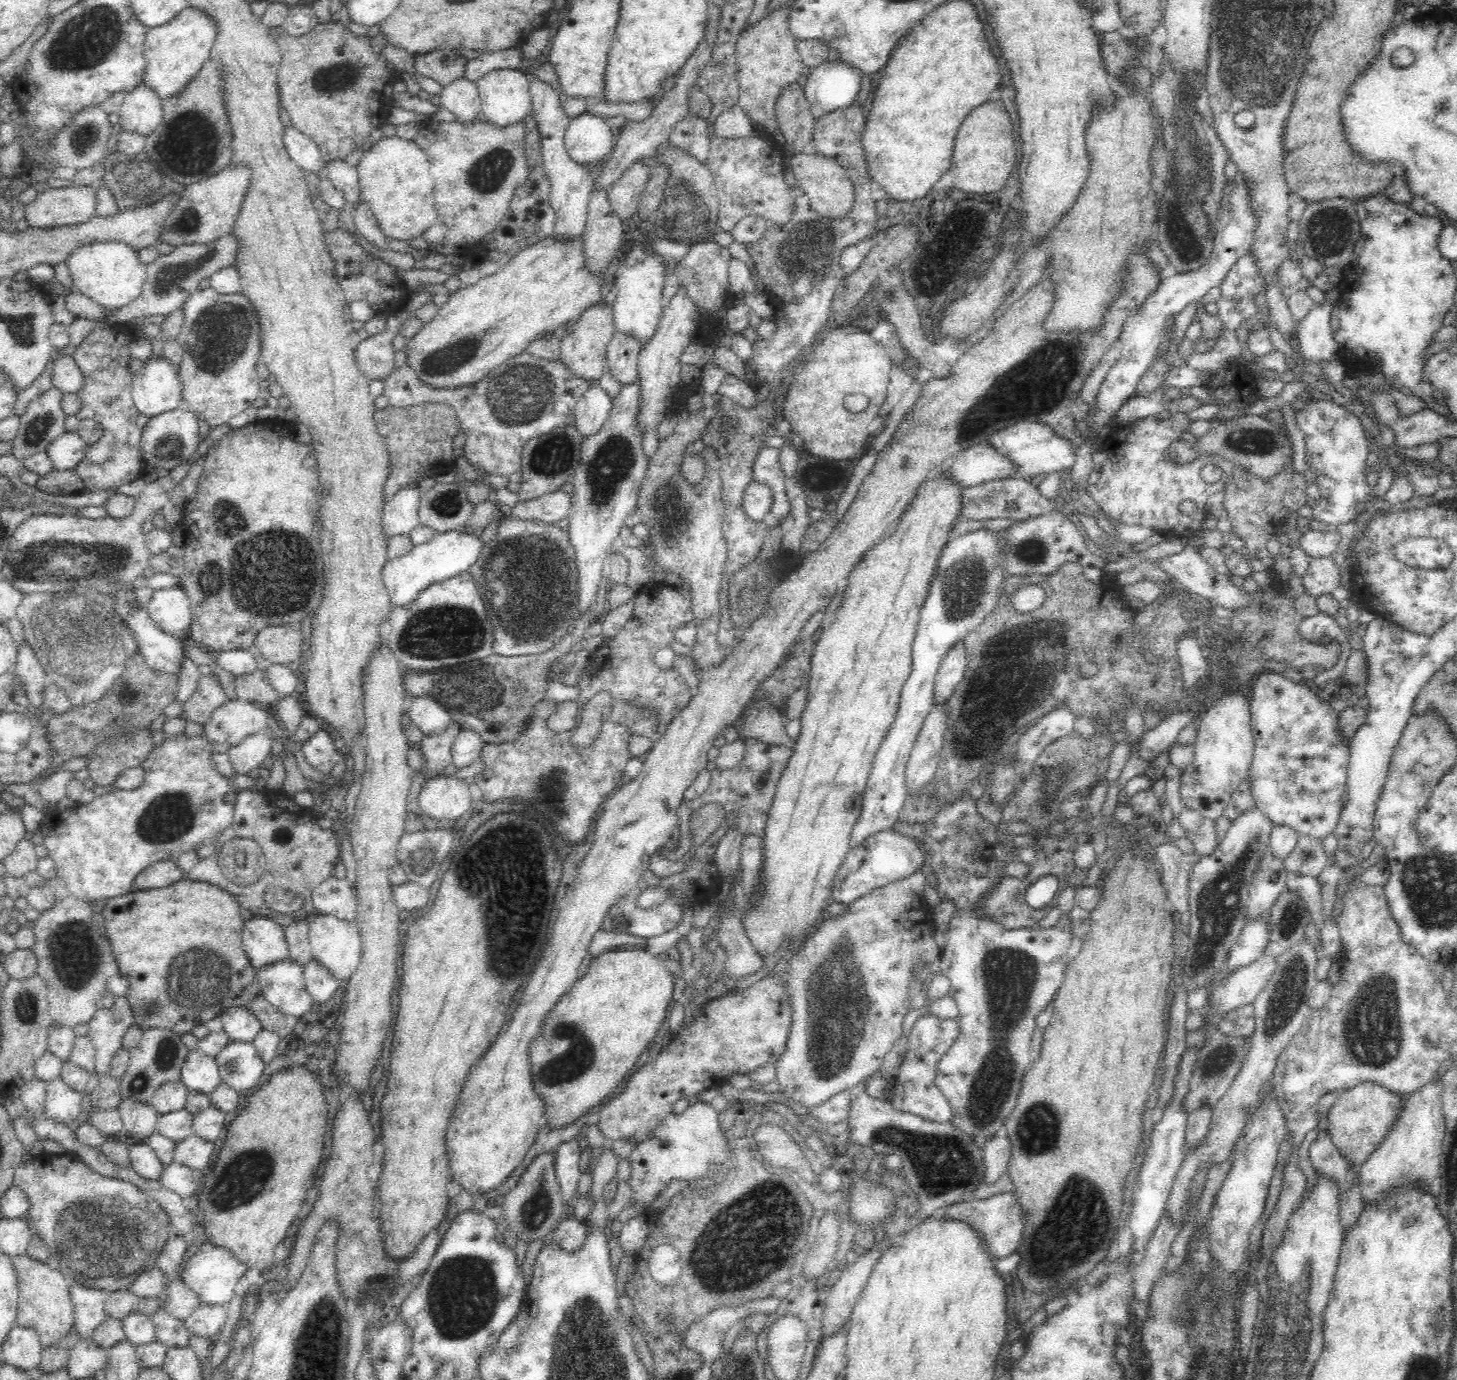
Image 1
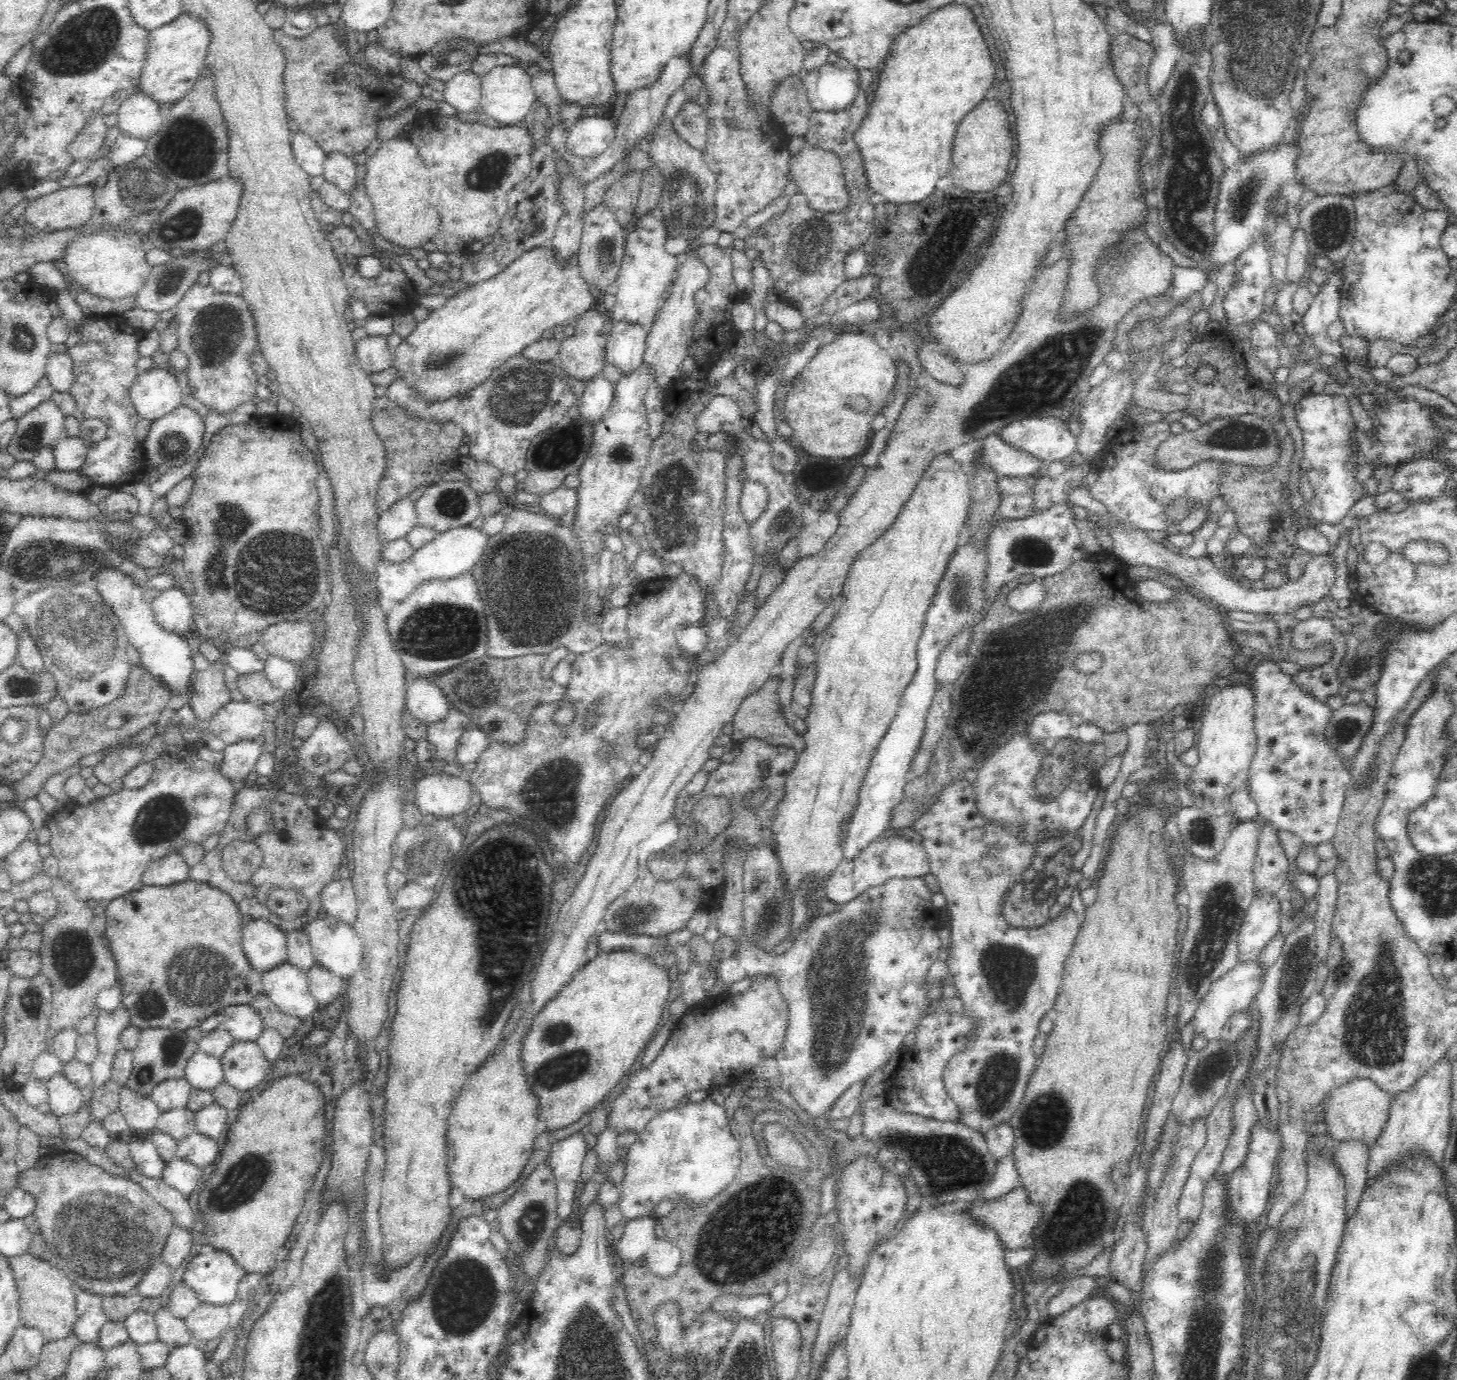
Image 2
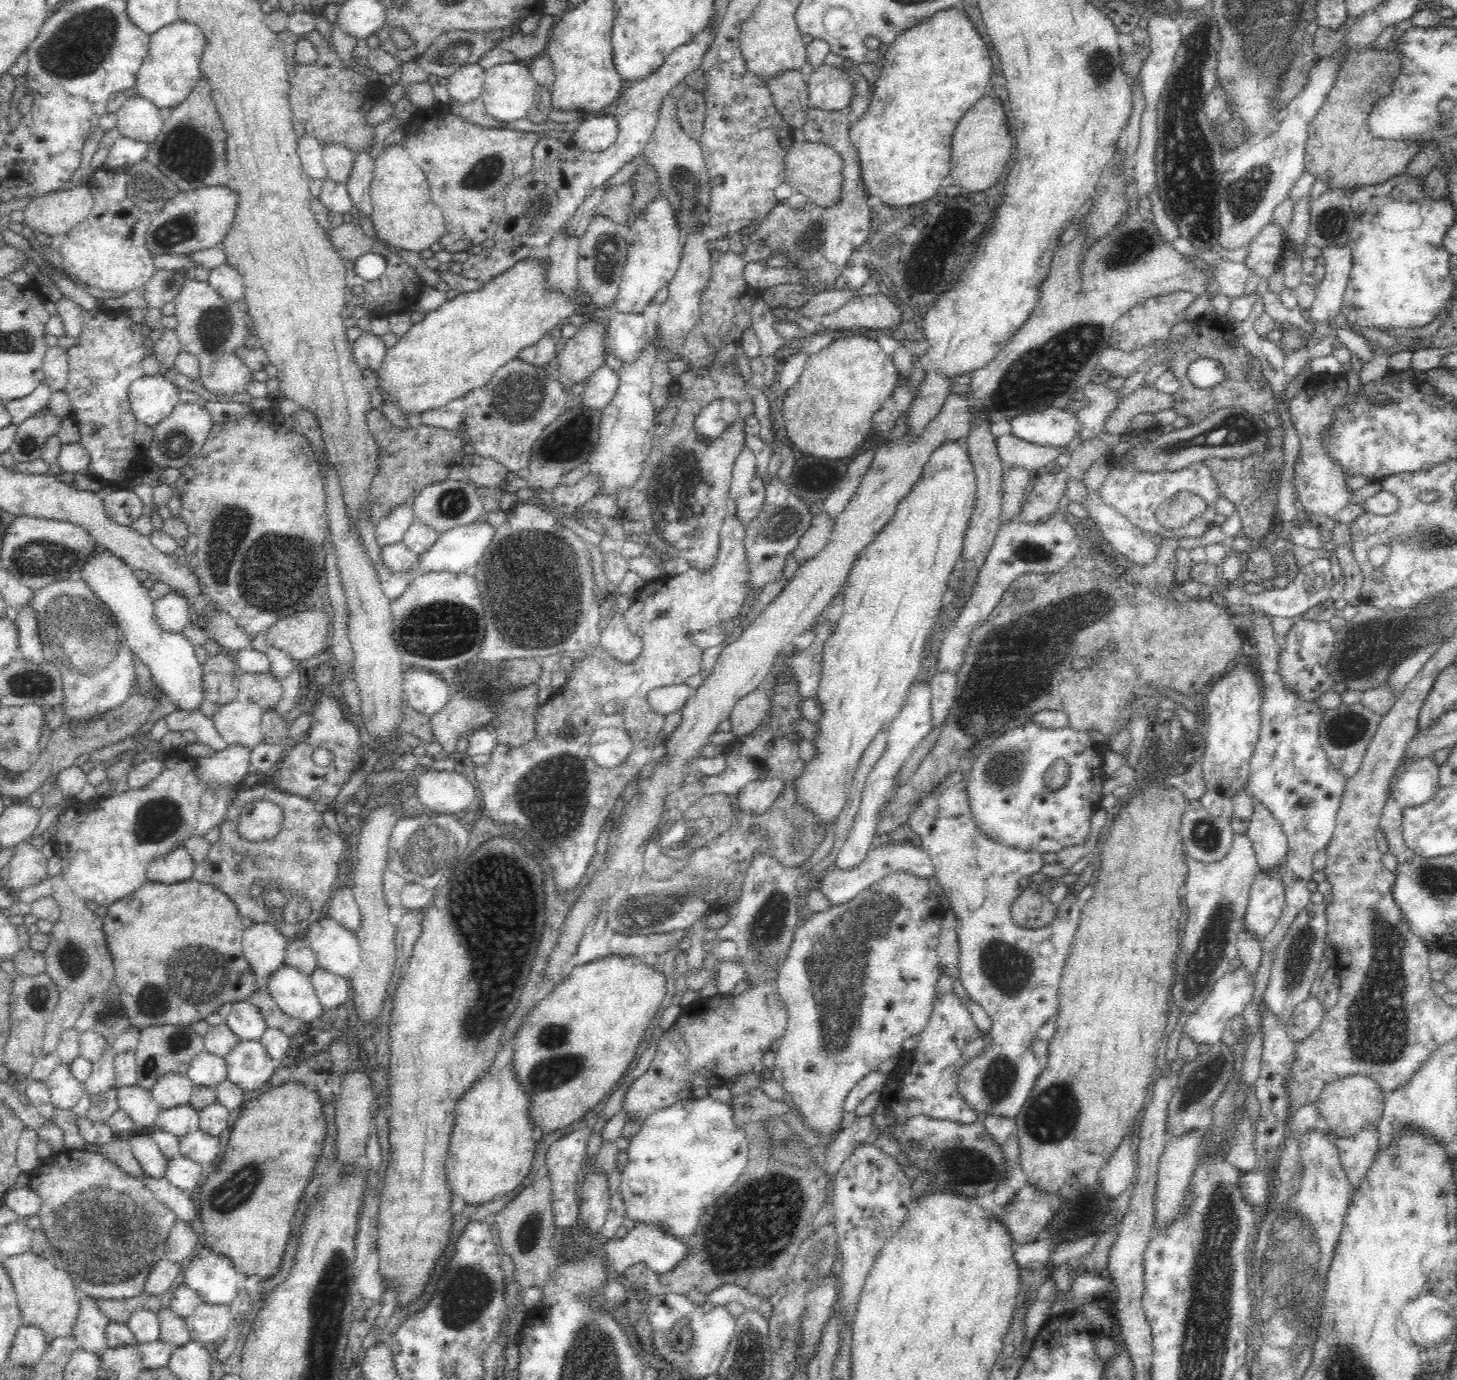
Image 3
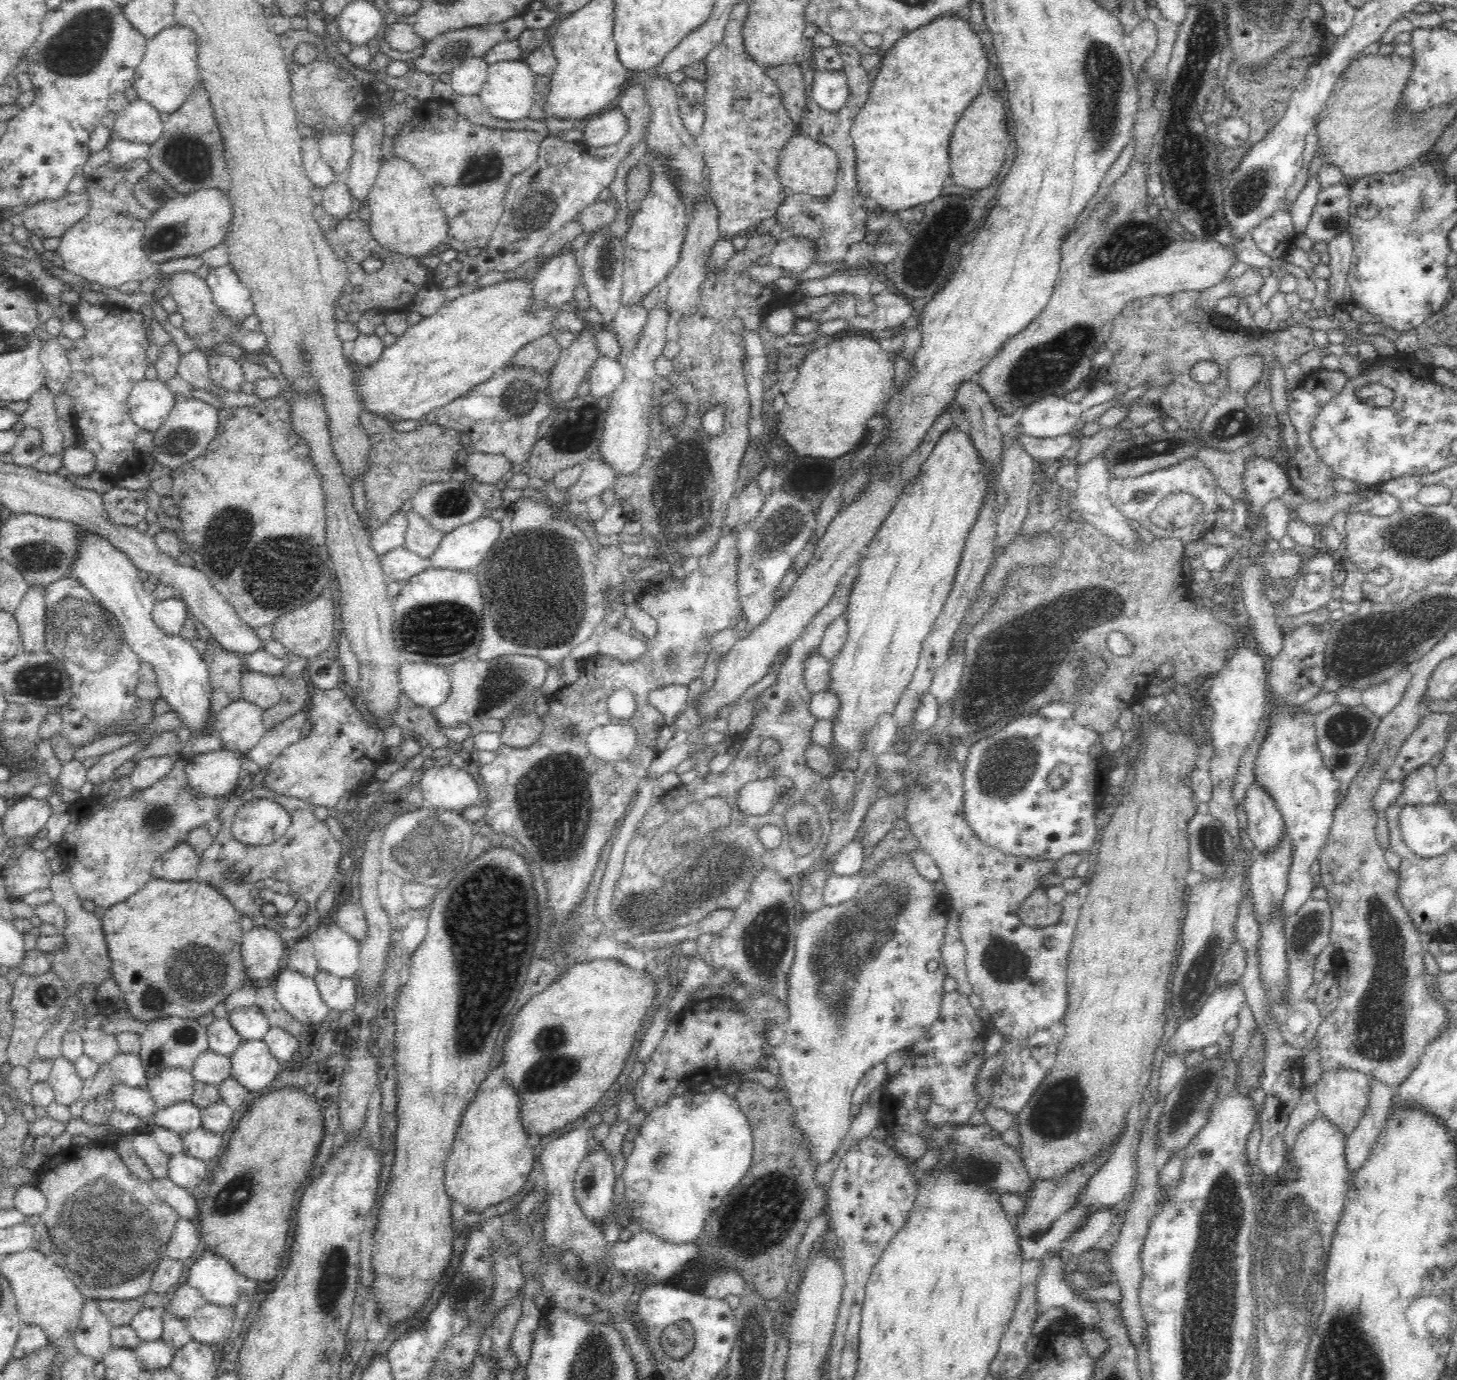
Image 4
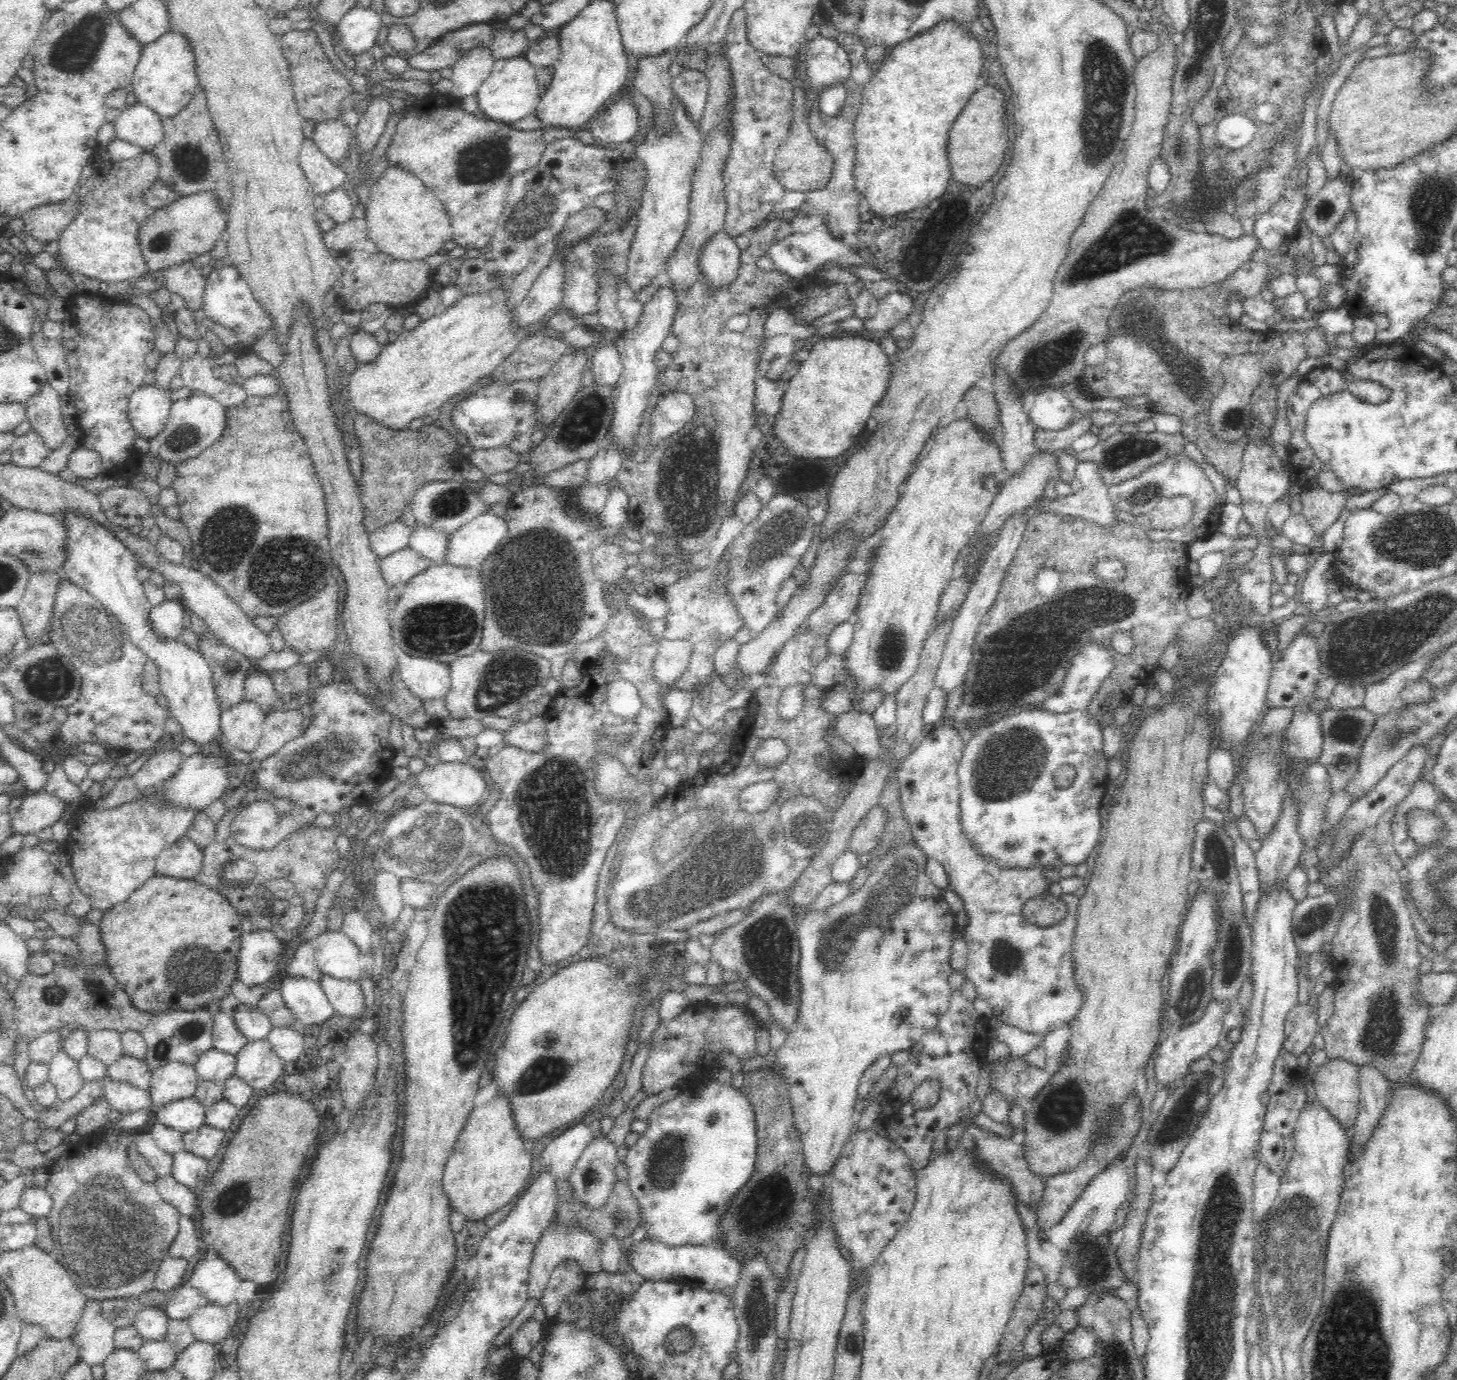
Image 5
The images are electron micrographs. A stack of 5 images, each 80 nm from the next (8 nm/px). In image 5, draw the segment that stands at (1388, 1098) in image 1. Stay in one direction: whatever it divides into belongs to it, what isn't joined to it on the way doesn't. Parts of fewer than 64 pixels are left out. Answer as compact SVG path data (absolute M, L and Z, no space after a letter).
M1344 1058L1326 1060L1313 1076L1316 1097L1330 1109L1342 1128L1353 1129L1359 1109L1358 1067Z

